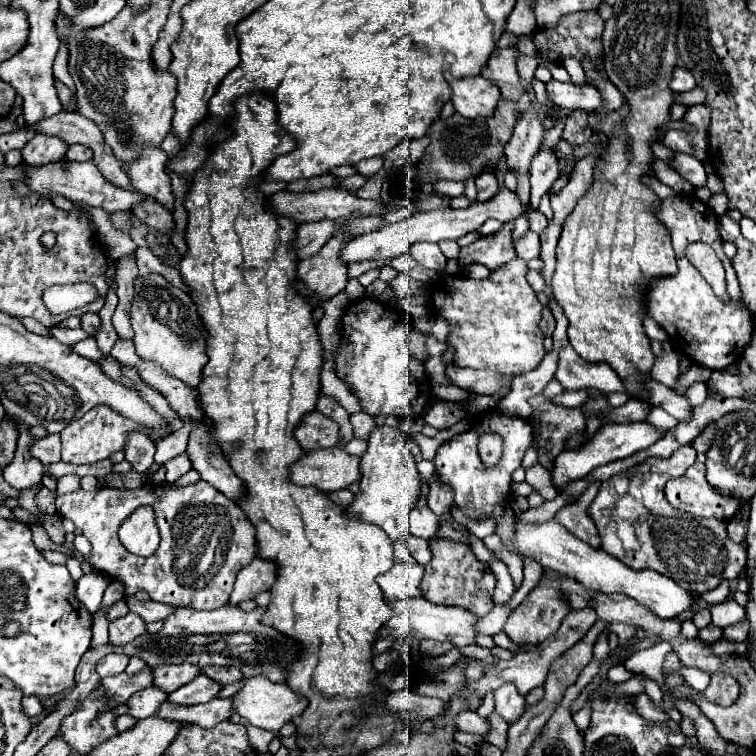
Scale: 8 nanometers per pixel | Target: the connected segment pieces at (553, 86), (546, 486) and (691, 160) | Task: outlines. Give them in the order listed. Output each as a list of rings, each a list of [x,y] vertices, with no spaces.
[[[550,81],[546,83],[546,91],[550,99],[558,107],[566,109],[584,109],[584,111],[598,111],[604,107],[602,93],[594,85],[572,85],[572,83],[560,83],[560,81]]]
[[[534,463],[526,471],[525,481],[538,490],[544,499],[554,499],[556,497],[556,491],[554,491],[552,481],[550,481],[550,471],[542,463]]]
[[[674,153],[670,167],[684,177],[686,181],[690,181],[694,187],[702,187],[706,183],[706,169],[702,165],[702,161],[698,161],[694,155],[686,155],[686,153]]]

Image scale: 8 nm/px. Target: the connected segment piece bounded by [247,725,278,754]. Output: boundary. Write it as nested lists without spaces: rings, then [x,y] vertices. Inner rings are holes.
[[[252,725],[247,726],[248,738],[250,745],[253,749],[256,749],[258,754],[268,751],[268,746],[272,739],[278,736],[278,733],[273,731],[266,731]]]

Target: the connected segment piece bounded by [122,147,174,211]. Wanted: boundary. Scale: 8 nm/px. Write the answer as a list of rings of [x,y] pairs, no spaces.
[[[142,147],[138,163],[122,163],[126,175],[130,175],[132,187],[144,195],[154,197],[158,203],[166,205],[170,211],[174,207],[174,195],[170,189],[170,177],[164,171],[168,155],[162,147]]]

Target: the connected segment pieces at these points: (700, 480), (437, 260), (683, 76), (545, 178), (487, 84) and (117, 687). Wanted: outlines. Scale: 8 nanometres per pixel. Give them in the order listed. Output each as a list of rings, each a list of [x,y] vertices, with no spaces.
[[[694,463],[686,471],[686,475],[668,481],[664,493],[674,509],[688,511],[696,517],[712,517],[728,521],[742,507],[738,499],[718,495],[714,487],[706,483],[706,467],[702,463]]]
[[[414,243],[408,253],[422,265],[422,267],[428,267],[432,271],[436,271],[438,275],[446,269],[446,257],[444,253],[440,251],[438,245],[434,243]]]
[[[676,67],[672,81],[670,81],[670,89],[672,91],[692,91],[696,87],[696,81],[692,77],[692,73],[684,67]]]
[[[562,115],[562,117],[556,121],[556,125],[546,131],[542,149],[540,149],[540,153],[532,159],[532,165],[530,165],[530,185],[532,185],[530,205],[532,205],[534,211],[538,211],[540,199],[542,199],[546,193],[550,193],[552,183],[554,183],[554,181],[558,179],[558,175],[560,175],[560,163],[558,163],[558,159],[552,155],[552,147],[560,141],[564,121],[566,121],[566,115]]]
[[[448,75],[446,79],[452,89],[452,105],[456,113],[466,119],[474,119],[478,115],[490,117],[494,113],[500,99],[500,89],[494,81],[484,79],[482,75],[464,79],[454,79]]]
[[[148,667],[142,673],[136,673],[136,675],[120,673],[120,675],[102,679],[102,687],[106,689],[106,693],[110,695],[110,701],[114,705],[126,703],[130,699],[130,695],[134,695],[136,691],[146,689],[150,685],[152,685],[152,673],[150,673]]]

